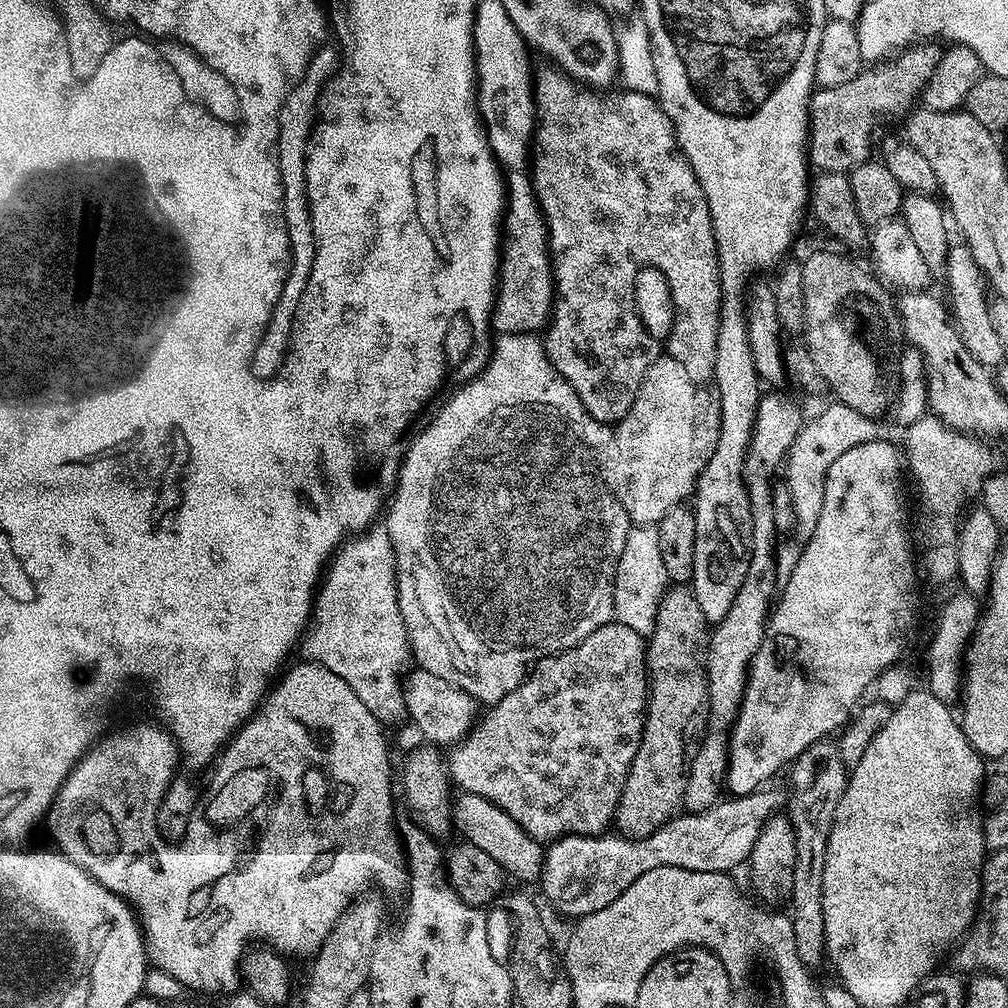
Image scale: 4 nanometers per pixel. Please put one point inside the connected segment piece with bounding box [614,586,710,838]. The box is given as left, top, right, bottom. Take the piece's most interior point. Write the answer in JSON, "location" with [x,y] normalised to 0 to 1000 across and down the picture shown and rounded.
{"location":[671,715]}

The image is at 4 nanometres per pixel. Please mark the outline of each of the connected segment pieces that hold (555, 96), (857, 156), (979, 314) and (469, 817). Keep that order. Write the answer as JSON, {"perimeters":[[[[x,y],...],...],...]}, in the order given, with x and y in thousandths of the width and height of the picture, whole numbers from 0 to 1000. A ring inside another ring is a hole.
{"perimeters":[[[[551,65],[531,68],[530,94],[532,96],[532,129],[526,144],[526,174],[528,184],[532,189],[532,199],[540,210],[540,222],[544,226],[544,249],[550,259],[548,264],[548,276],[550,279],[550,301],[548,313],[542,322],[542,328],[538,333],[538,340],[550,367],[565,379],[569,391],[577,399],[577,403],[593,419],[607,423],[618,416],[626,406],[635,380],[645,365],[646,361],[655,353],[668,353],[677,359],[684,369],[684,374],[691,379],[702,379],[707,376],[706,368],[710,358],[712,347],[712,323],[714,322],[714,261],[712,260],[712,248],[710,237],[706,227],[704,208],[700,200],[700,192],[685,165],[685,161],[675,152],[675,146],[671,140],[671,126],[665,121],[665,117],[655,108],[654,98],[650,94],[643,95],[637,91],[622,89],[608,90],[606,93],[596,93],[591,89],[584,89],[576,85],[570,79],[566,79],[561,71]],[[649,268],[659,276],[659,282],[663,286],[663,298],[665,298],[665,327],[663,333],[649,331],[633,304],[631,296],[631,282],[633,276]]],[[[914,42],[908,46],[902,46],[888,58],[858,66],[846,79],[835,85],[807,90],[806,99],[802,102],[802,142],[800,144],[802,162],[807,168],[813,171],[844,173],[851,165],[861,160],[866,154],[865,134],[876,125],[877,119],[885,119],[893,114],[896,116],[897,107],[904,108],[905,98],[908,95],[910,98],[923,81],[935,55],[934,49],[929,49],[925,44],[928,43]]],[[[945,241],[940,247],[940,263],[936,272],[936,277],[940,278],[938,298],[942,303],[942,310],[946,314],[946,320],[952,329],[954,339],[962,347],[965,355],[977,363],[991,363],[997,360],[998,346],[994,343],[984,322],[981,299],[979,297],[976,299],[977,272],[965,258],[959,241],[951,241]]],[[[457,785],[448,800],[448,813],[451,824],[457,825],[460,828],[457,830],[463,836],[474,839],[474,843],[481,847],[486,847],[486,851],[490,851],[490,855],[494,855],[494,859],[498,859],[507,872],[509,869],[512,873],[535,874],[536,862],[540,860],[541,842],[537,834],[522,827],[522,823],[518,823],[518,819],[510,815],[510,812],[502,808],[502,804],[490,800],[490,796],[486,796],[481,790]]]]}

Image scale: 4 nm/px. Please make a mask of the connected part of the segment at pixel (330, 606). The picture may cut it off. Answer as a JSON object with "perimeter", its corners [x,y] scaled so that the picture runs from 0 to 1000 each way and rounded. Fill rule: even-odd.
{"perimeter":[[[373,518],[364,526],[342,535],[333,545],[312,592],[310,610],[298,632],[296,647],[306,657],[323,661],[327,669],[335,669],[351,688],[355,688],[363,704],[375,712],[378,720],[402,717],[405,705],[401,695],[399,672],[407,659],[405,626],[395,601],[393,584],[393,555],[387,538],[387,530],[380,519]]]}

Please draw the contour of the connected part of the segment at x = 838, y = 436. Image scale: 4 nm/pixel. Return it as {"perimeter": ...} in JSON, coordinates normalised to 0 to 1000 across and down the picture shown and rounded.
{"perimeter":[[[825,399],[822,405],[815,406],[807,417],[799,416],[780,457],[780,479],[787,500],[806,500],[806,496],[809,496],[813,501],[817,493],[819,470],[823,462],[827,462],[827,458],[833,451],[839,450],[839,446],[847,446],[847,442],[855,442],[855,438],[874,436],[875,429],[869,421],[872,420],[866,414],[851,411],[851,407],[832,399]]]}

